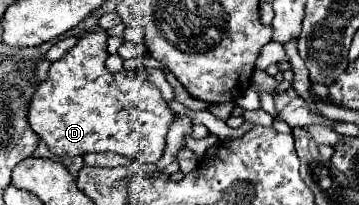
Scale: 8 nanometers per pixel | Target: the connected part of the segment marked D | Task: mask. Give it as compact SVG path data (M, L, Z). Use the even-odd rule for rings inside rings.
M85 33L59 61L49 67L49 77L31 97L29 121L33 131L47 143L53 155L117 153L145 163L157 163L173 113L167 109L161 91L143 71L123 70L116 74L105 69L108 35Z

